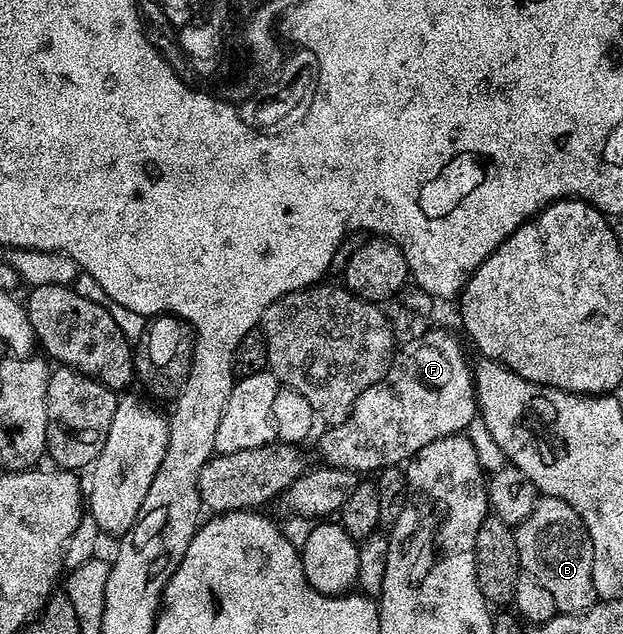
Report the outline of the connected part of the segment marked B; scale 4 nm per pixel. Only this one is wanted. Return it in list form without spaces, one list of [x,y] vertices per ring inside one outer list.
[[[541,497],[534,512],[515,527],[520,569],[538,584],[544,585],[561,614],[580,614],[595,606],[598,599],[594,592],[594,544],[580,514],[560,498]]]

